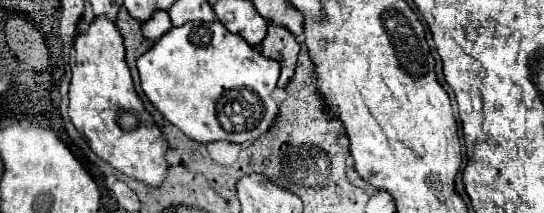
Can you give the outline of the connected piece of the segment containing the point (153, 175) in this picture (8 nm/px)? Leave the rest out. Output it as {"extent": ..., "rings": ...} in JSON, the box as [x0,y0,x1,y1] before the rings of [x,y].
{"extent":[69,17,167,185],"rings":[[[95,17],[87,33],[75,37],[75,67],[69,85],[69,117],[89,147],[123,175],[161,185],[167,173],[167,141],[139,99],[125,63],[123,37],[115,21]]]}

